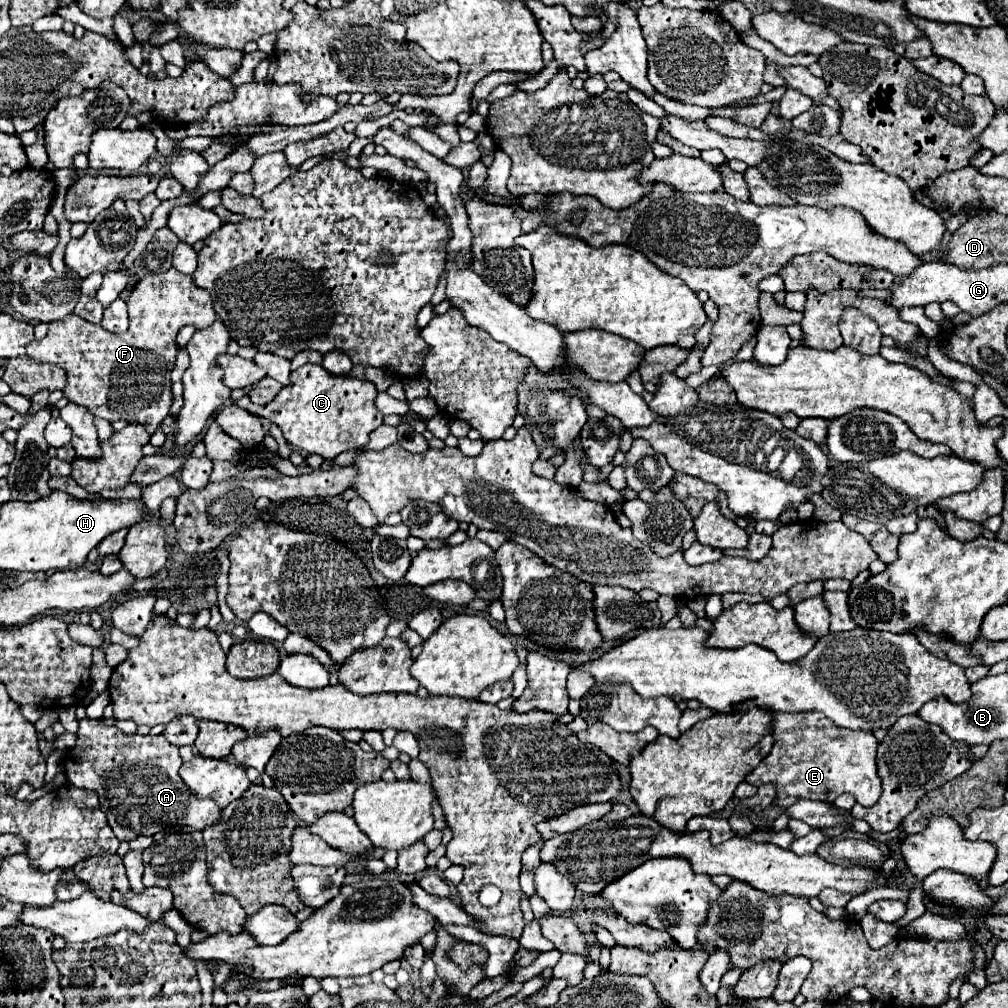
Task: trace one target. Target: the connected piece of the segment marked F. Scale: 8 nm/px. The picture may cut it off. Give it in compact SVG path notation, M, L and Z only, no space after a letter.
M170 268L165 274L145 276L132 289L127 301L129 327L123 334L107 332L101 324L91 324L77 314L67 314L61 320L49 324L49 332L43 340L33 340L27 346L27 356L37 362L51 362L65 370L67 384L63 388L63 396L87 408L93 416L105 418L109 422L125 420L129 424L143 424L143 426L159 426L165 416L169 416L169 408L173 402L171 396L171 370L175 366L177 344L175 336L185 324L193 324L195 328L211 326L217 316L213 310L211 294L199 286L195 286L191 276Z

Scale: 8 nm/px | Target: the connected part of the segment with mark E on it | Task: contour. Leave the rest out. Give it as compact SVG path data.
M797 712L797 714L775 714L773 720L771 720L771 726L773 726L773 748L769 752L769 756L765 756L761 760L761 764L747 776L747 782L753 784L753 786L761 786L761 784L775 784L777 788L777 798L785 798L785 796L797 796L797 798L809 798L809 800L821 800L821 802L835 802L837 796L841 794L851 794L855 796L855 800L861 804L861 806L873 806L879 796L881 796L881 780L877 776L877 764L875 764L875 752L877 752L877 740L871 732L867 730L845 730L845 728L839 728L835 724L831 724L831 720L827 720L827 716L823 716L821 712Z

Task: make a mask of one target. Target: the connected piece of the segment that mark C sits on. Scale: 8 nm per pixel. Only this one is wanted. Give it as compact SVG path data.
M305 364L291 372L291 384L285 386L271 404L256 405L248 395L235 403L277 424L291 446L333 460L341 452L363 448L369 442L369 434L383 424L383 414L375 408L375 396L377 390L371 382L355 380L351 376L331 376L323 366Z

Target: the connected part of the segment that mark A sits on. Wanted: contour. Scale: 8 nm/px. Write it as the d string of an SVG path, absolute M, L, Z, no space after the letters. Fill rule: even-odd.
M79 720L77 744L67 750L63 766L71 786L93 790L99 798L99 804L107 816L107 822L119 840L135 840L137 836L149 836L161 832L163 826L191 826L195 830L205 830L213 824L219 824L221 808L211 798L195 798L187 792L187 786L179 778L179 768L183 764L179 756L179 748L169 744L161 734L159 736L139 736L125 734L115 724L107 724L105 720Z

